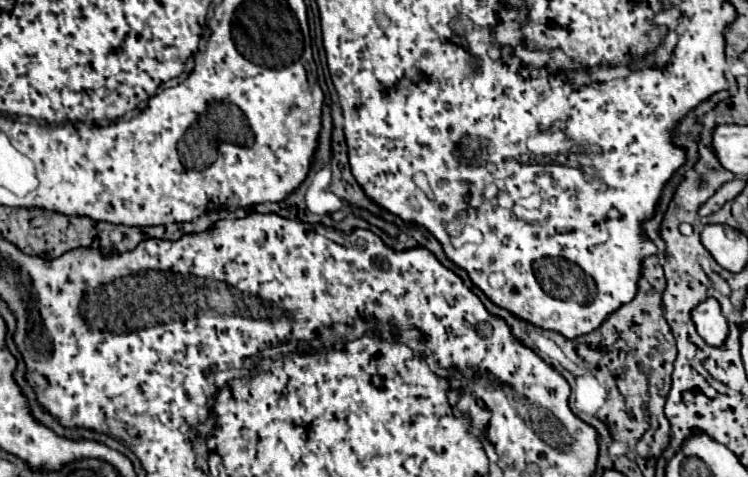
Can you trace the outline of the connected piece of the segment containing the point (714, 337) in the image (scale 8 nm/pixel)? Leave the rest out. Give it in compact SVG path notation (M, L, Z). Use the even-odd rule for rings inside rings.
M715 299L703 301L699 307L693 309L693 321L699 331L699 335L709 343L709 345L723 345L727 339L727 319L721 313L721 305Z

